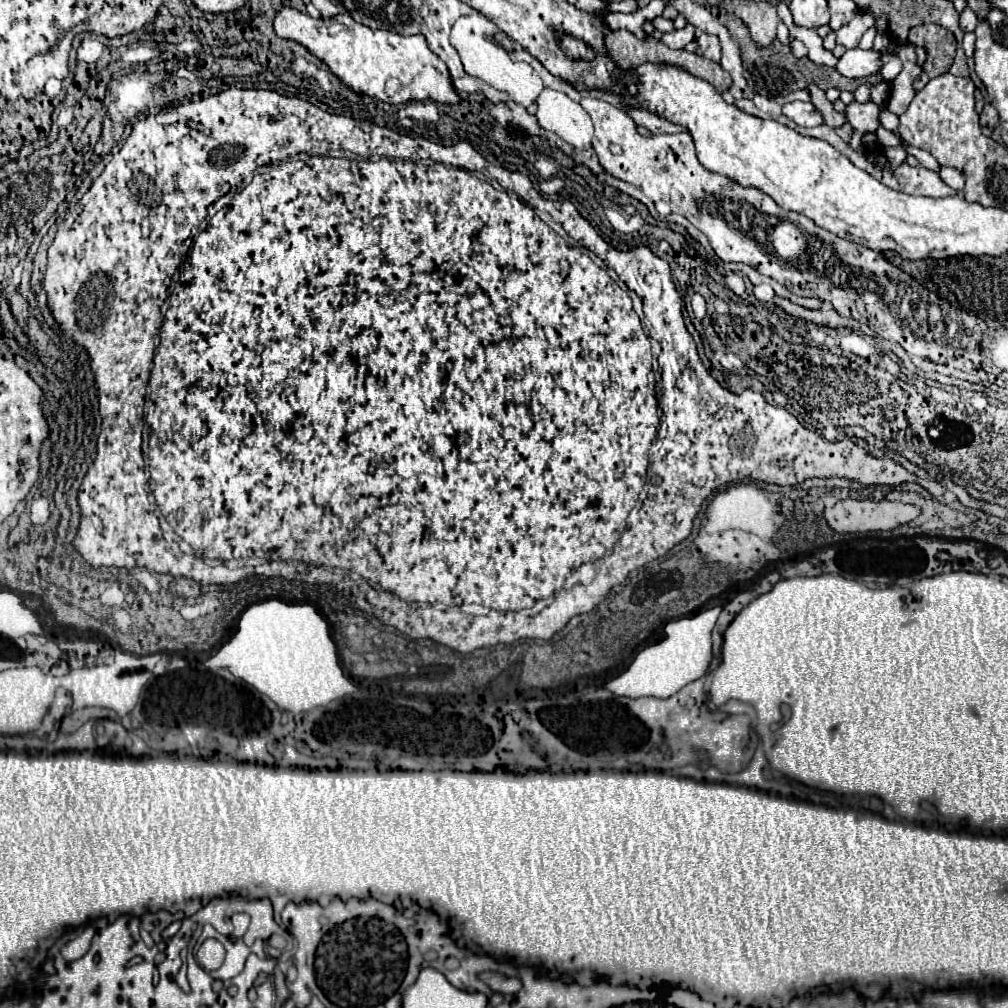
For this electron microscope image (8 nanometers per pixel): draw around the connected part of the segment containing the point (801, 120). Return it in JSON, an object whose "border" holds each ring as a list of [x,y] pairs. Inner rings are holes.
{"border":[[[787,102],[783,106],[783,114],[797,122],[799,126],[819,126],[823,124],[821,114],[815,110],[811,102]]]}

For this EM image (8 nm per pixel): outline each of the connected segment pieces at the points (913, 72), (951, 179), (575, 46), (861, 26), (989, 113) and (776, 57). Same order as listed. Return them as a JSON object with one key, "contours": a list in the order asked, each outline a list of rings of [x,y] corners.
{"contours":[[[[905,44],[897,56],[903,62],[903,70],[891,82],[889,98],[887,98],[887,110],[899,116],[899,114],[903,114],[907,110],[907,106],[911,104],[911,100],[915,96],[913,82],[921,74],[921,68],[917,68],[915,62],[909,62],[909,44]]],[[[947,166],[939,168],[939,178],[941,178],[947,186],[951,186],[955,192],[961,192],[963,186],[965,186],[965,180],[963,180],[961,172],[955,170],[955,168],[947,168]]],[[[555,30],[555,40],[557,40],[559,48],[565,52],[565,56],[571,58],[571,60],[591,62],[591,60],[595,60],[595,56],[597,56],[595,50],[593,50],[589,44],[585,44],[585,42],[579,40],[579,38],[573,38],[571,34],[563,34],[563,32]]],[[[859,12],[849,24],[841,26],[837,30],[837,44],[843,44],[845,48],[851,48],[851,46],[857,46],[861,36],[875,24],[875,18],[865,14],[865,12]]],[[[985,104],[983,112],[981,112],[981,126],[987,126],[987,128],[995,128],[999,122],[999,114],[995,110],[993,104]]],[[[713,6],[713,14],[719,20],[723,20],[723,24],[729,28],[733,40],[739,44],[743,68],[751,74],[753,90],[757,94],[761,94],[761,96],[787,96],[793,90],[807,88],[809,82],[815,82],[821,90],[827,90],[827,88],[835,86],[837,90],[855,92],[855,88],[859,86],[859,80],[847,80],[835,68],[821,68],[821,66],[815,66],[815,62],[811,62],[809,58],[795,58],[793,52],[791,52],[791,46],[789,44],[781,44],[779,40],[775,40],[767,48],[757,48],[757,44],[751,40],[749,30],[747,30],[747,26],[743,24],[741,18],[737,18],[735,14],[731,14],[731,12],[727,12],[725,8],[719,8],[719,6]]]]}

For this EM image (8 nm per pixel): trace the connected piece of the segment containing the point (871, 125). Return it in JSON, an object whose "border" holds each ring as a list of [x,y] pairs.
{"border":[[[853,100],[845,108],[845,116],[847,116],[847,122],[862,133],[875,133],[880,126],[878,106],[872,101],[862,104]]]}

